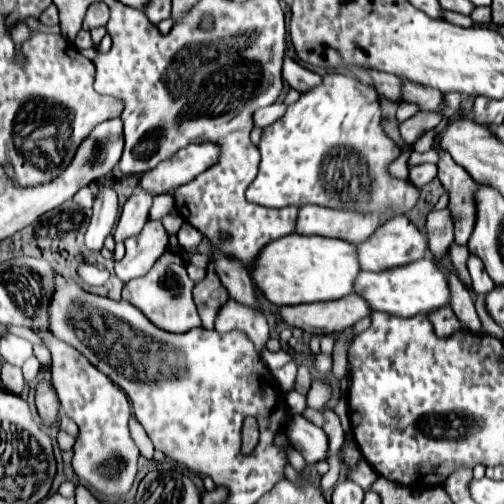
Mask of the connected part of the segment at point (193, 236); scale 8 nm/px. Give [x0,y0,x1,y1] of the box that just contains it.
[177,223,203,251]

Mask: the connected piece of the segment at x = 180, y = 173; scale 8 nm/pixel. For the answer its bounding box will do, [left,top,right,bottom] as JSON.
[139,143,221,193]

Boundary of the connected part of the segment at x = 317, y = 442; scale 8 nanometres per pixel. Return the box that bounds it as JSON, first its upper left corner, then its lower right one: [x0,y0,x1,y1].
[287,415,327,465]

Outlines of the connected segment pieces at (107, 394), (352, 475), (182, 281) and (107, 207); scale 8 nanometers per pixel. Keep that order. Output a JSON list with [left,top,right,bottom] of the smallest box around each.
[[39,333,139,497],[347,461,379,491],[123,251,203,333],[85,179,119,253]]

